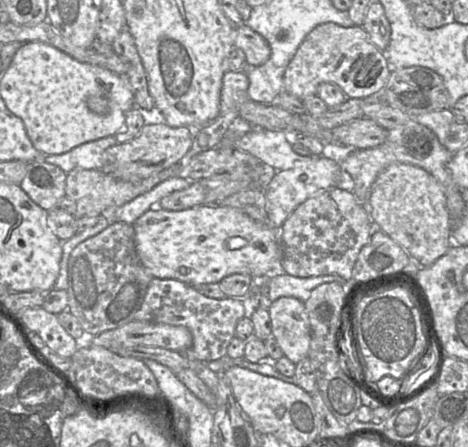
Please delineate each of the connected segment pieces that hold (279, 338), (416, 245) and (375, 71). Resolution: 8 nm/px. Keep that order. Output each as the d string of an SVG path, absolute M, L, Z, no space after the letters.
M280 297L272 301L268 312L272 336L283 355L294 364L308 357L310 324L304 302L294 297Z
M393 163L375 179L367 211L374 226L398 243L421 266L430 266L451 246L451 217L437 179L423 168Z
M328 22L316 26L298 47L284 73L284 91L304 100L315 95L320 84L329 82L339 86L347 98L366 98L384 88L391 71L392 67L384 53L371 42L368 33L362 26L342 27Z

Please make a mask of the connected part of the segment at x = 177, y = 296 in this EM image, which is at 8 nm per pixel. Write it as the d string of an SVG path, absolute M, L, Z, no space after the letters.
M153 278L147 288L143 303L134 321L185 326L191 331L193 343L184 352L189 360L214 361L227 354L227 348L235 336L238 321L245 315L242 301L232 297L213 299L196 291L191 285L176 279Z

